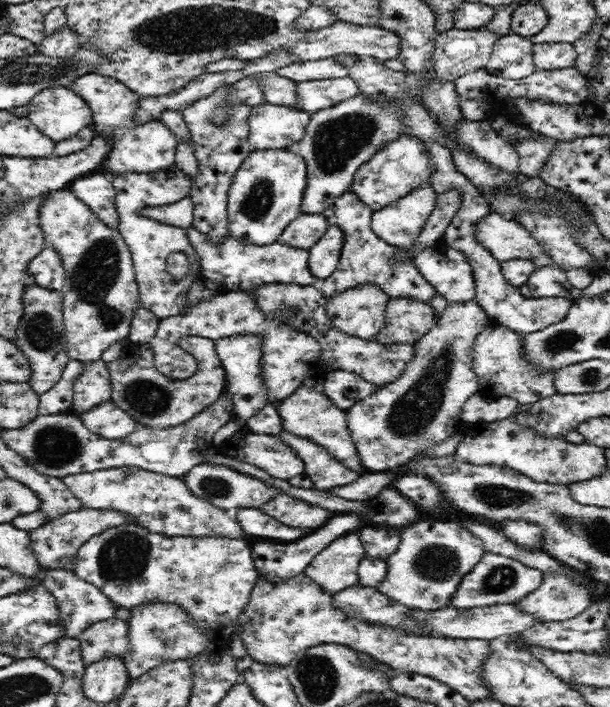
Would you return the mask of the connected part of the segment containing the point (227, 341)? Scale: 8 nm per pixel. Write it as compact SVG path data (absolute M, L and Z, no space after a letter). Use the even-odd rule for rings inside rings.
M262 333L234 334L215 341L216 351L226 372L226 390L234 397L234 413L247 420L270 402L269 387L265 378L265 336Z

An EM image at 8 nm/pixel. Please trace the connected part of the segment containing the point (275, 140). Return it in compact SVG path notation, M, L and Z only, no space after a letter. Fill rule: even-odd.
M261 104L249 120L249 139L256 149L294 148L305 135L311 114L302 108Z

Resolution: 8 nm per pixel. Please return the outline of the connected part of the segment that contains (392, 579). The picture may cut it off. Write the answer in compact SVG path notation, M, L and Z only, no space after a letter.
M454 520L419 521L401 535L396 554L386 560L388 578L379 590L408 609L435 611L449 607L461 588L464 576L469 575L485 555L483 542Z

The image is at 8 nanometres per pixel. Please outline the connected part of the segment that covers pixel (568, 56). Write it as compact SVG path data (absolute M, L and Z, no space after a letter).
M533 42L533 66L538 69L571 67L577 60L577 50L571 42Z

